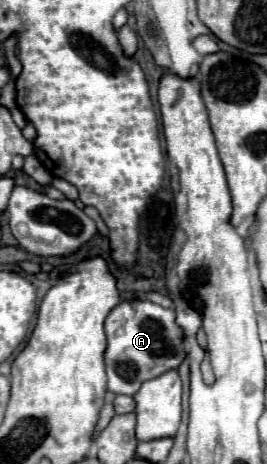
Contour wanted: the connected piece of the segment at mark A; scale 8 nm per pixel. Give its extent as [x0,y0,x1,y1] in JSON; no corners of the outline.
[104,300,186,396]

